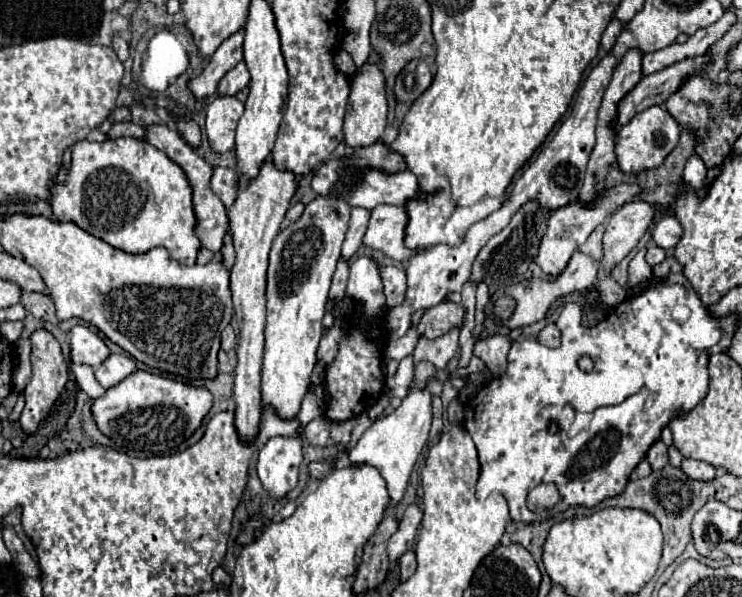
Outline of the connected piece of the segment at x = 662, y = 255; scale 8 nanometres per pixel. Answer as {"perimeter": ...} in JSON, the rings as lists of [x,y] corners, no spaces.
{"perimeter":[[[650,244],[648,246],[648,254],[646,254],[646,262],[650,264],[650,266],[658,266],[658,264],[662,264],[666,260],[666,250],[662,250],[660,246],[656,246],[656,244]]]}

